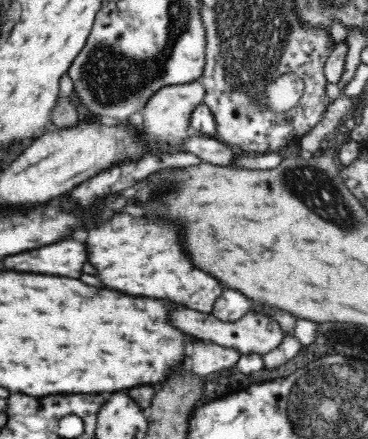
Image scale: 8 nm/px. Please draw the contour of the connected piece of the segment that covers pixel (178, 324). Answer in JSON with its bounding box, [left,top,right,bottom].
[167,306,285,356]

